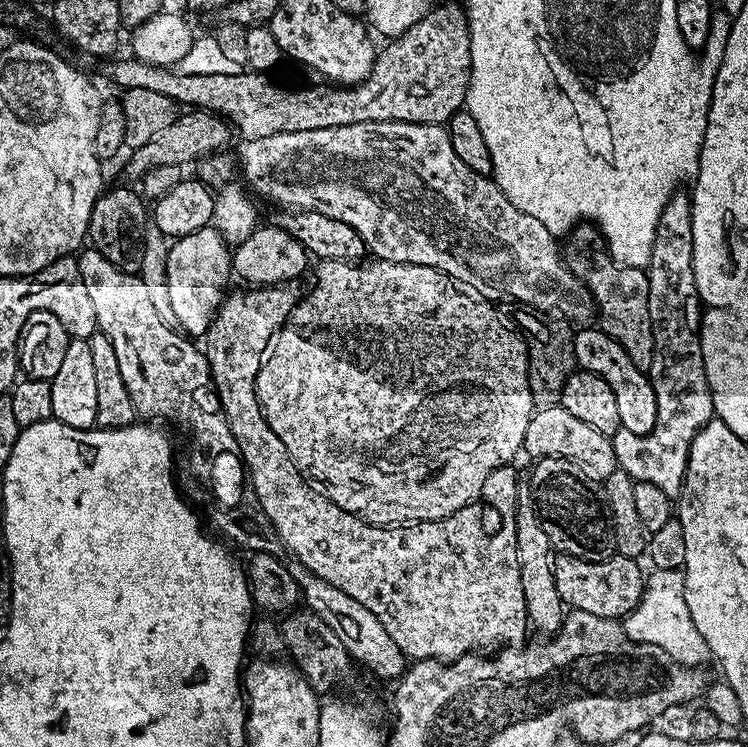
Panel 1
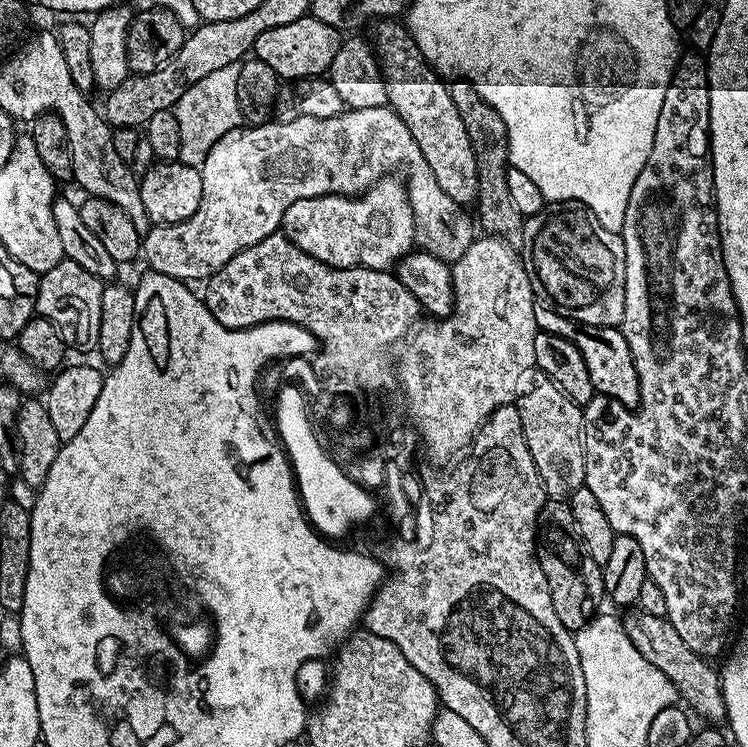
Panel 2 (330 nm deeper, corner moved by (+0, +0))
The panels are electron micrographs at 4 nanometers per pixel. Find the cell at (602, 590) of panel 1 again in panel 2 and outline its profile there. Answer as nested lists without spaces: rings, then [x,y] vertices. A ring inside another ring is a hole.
[[[639,610],[632,611],[624,620],[624,628],[622,624],[622,632],[630,638],[634,650],[638,650],[638,654],[642,654],[642,658],[646,658],[650,666],[658,666],[658,670],[662,670],[666,678],[670,678],[670,682],[676,688],[677,697],[693,713],[696,711],[709,725],[723,725],[728,719],[728,711],[726,698],[722,694],[719,671],[715,667],[712,669],[708,665],[711,663],[705,657],[694,654],[694,650],[690,650],[690,646],[686,646],[682,638],[678,638],[678,630],[674,630],[667,616],[655,616]]]

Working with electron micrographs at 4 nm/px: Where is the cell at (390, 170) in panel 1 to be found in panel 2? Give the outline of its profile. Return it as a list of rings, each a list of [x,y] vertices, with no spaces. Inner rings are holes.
[[[385,106],[350,108],[339,112],[334,118],[306,118],[300,115],[294,118],[294,122],[239,126],[223,134],[210,146],[204,164],[199,167],[202,174],[202,202],[198,202],[198,210],[194,210],[186,222],[149,227],[142,236],[142,260],[148,263],[147,267],[151,271],[166,274],[175,280],[207,281],[209,276],[226,266],[234,254],[277,232],[283,225],[286,210],[294,206],[294,202],[315,196],[359,196],[383,176],[396,170],[399,164],[408,171],[406,187],[414,214],[416,244],[423,251],[434,254],[434,258],[449,262],[462,258],[474,239],[473,221],[468,221],[464,217],[465,209],[456,204],[450,194],[445,194],[438,182],[434,182],[434,174],[430,166],[426,166],[422,150],[418,150],[418,142],[414,142],[414,134],[406,130],[406,122],[402,122],[397,112]]]

